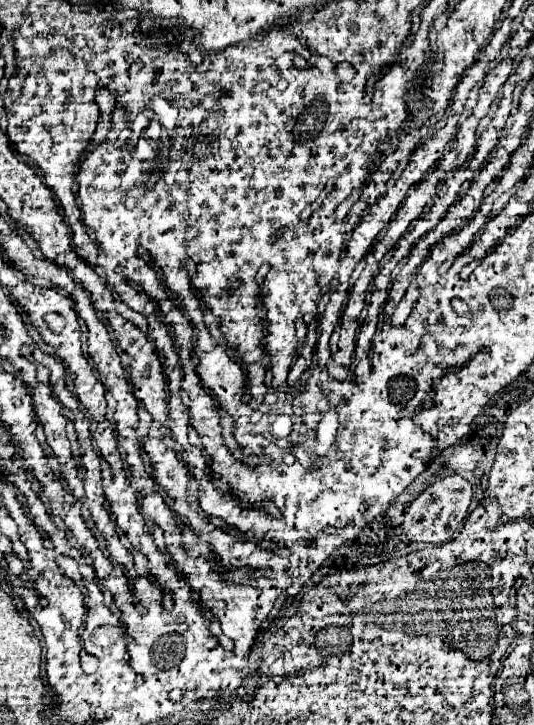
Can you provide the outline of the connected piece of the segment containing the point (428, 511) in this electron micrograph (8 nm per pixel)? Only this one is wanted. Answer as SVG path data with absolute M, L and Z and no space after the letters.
M449 475L445 479L439 479L437 483L429 485L407 509L405 521L403 521L403 531L407 539L411 541L427 541L427 543L447 543L453 539L459 523L463 521L467 509L471 503L471 485L459 477L459 475Z

